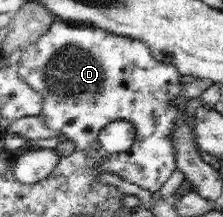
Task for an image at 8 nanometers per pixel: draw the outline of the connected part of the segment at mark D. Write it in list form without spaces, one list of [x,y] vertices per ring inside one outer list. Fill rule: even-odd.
[[[58,19],[44,36],[27,47],[20,59],[20,66],[20,76],[24,76],[37,91],[44,93],[45,105],[42,114],[46,116],[46,122],[58,131],[58,134],[65,135],[65,139],[74,141],[76,147],[90,150],[94,156],[101,156],[104,148],[99,147],[100,143],[97,141],[102,129],[108,123],[118,120],[132,123],[135,127],[134,143],[126,151],[113,154],[112,159],[104,161],[106,170],[112,170],[112,173],[152,193],[158,191],[176,171],[177,163],[171,146],[170,128],[174,118],[178,113],[184,112],[184,108],[172,105],[171,101],[180,93],[183,85],[180,85],[176,70],[171,65],[156,63],[139,41],[116,36],[101,28],[78,27]]]

